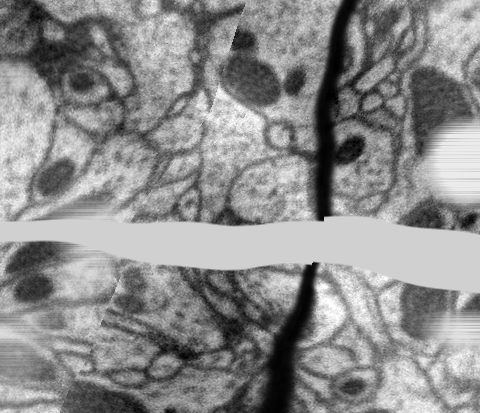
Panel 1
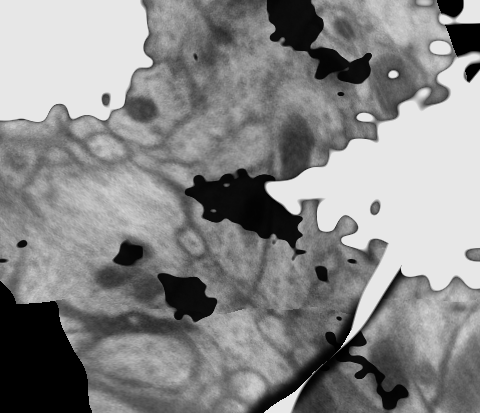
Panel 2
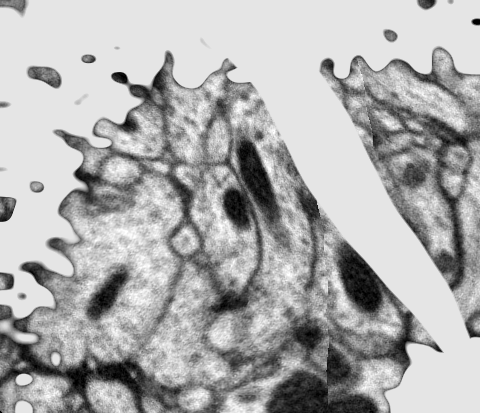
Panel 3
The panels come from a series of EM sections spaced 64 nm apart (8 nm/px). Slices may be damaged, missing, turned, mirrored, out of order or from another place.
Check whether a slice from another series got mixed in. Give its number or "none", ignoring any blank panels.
none

